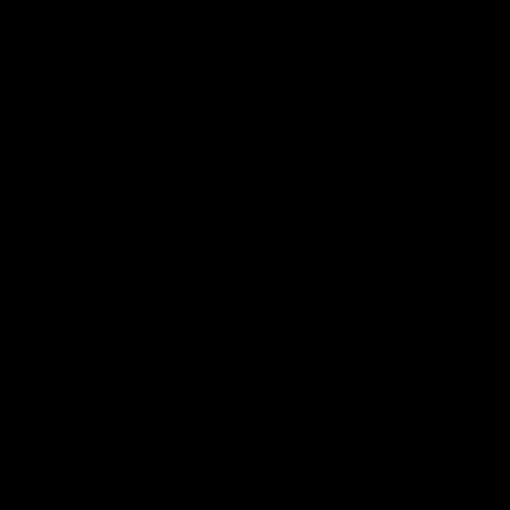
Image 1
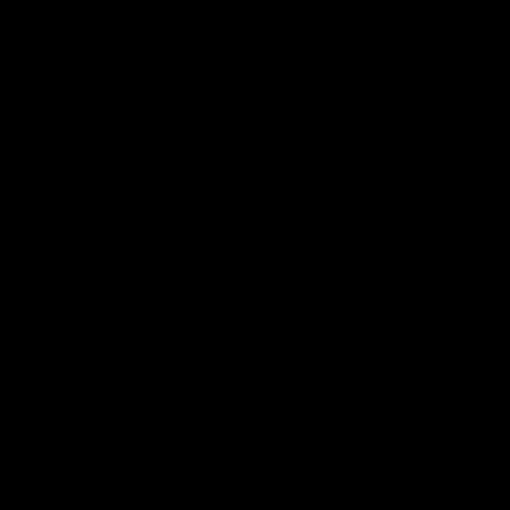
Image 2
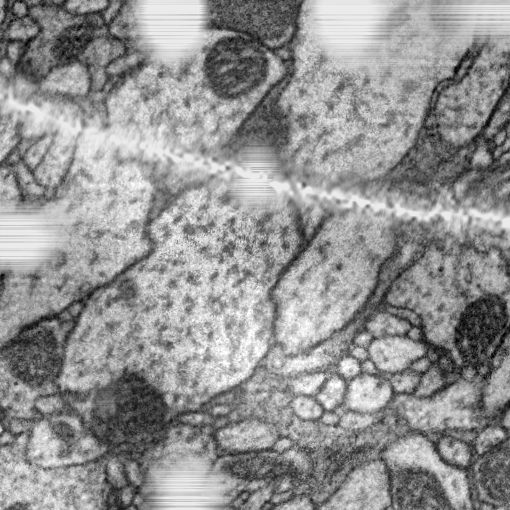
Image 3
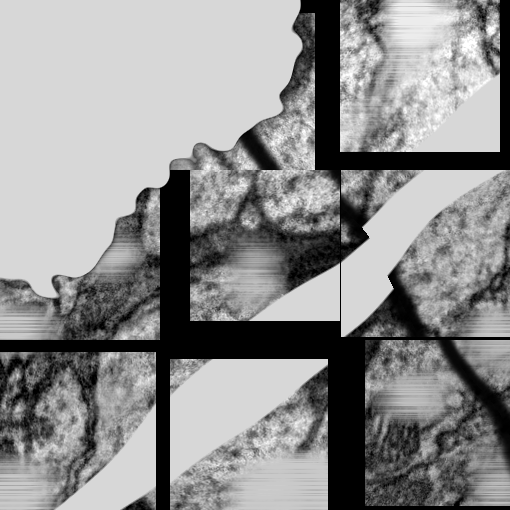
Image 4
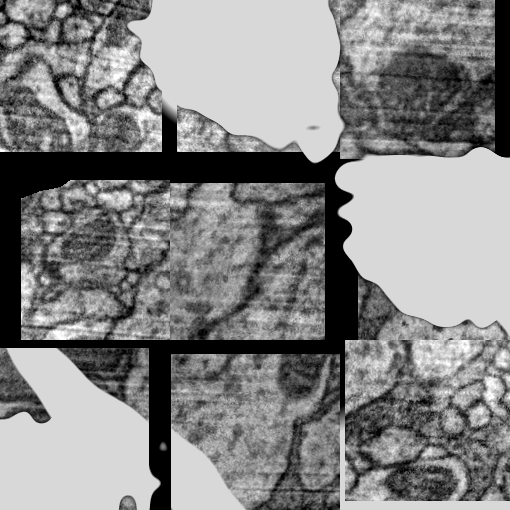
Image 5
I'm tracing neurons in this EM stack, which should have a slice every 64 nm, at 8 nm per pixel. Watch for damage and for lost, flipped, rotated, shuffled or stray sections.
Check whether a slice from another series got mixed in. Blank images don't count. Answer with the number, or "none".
none

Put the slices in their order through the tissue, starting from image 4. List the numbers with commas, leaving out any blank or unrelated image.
4, 5, 3

